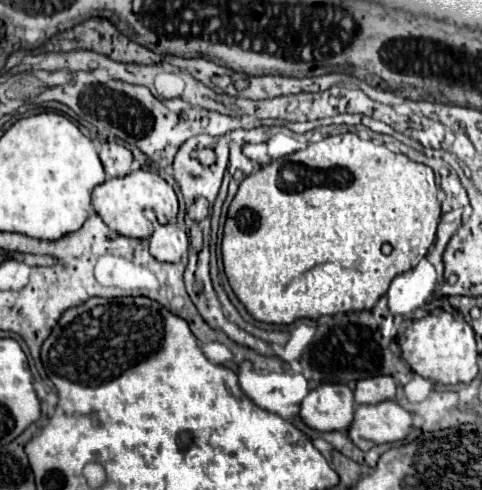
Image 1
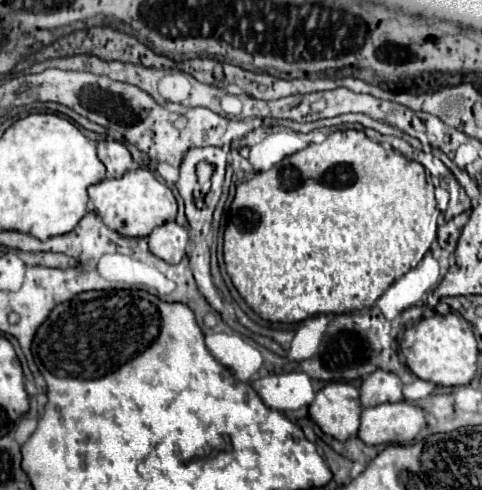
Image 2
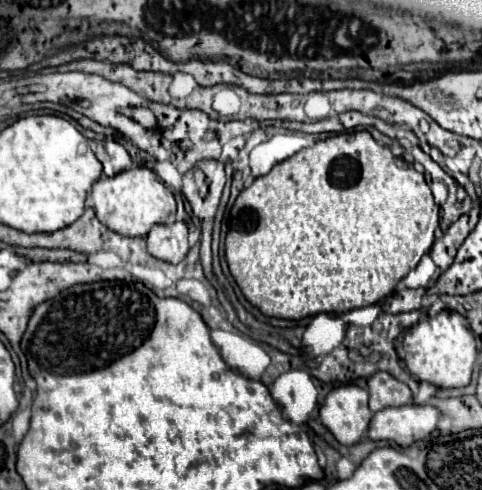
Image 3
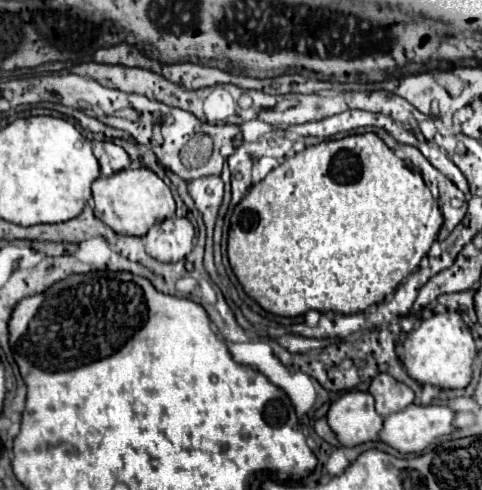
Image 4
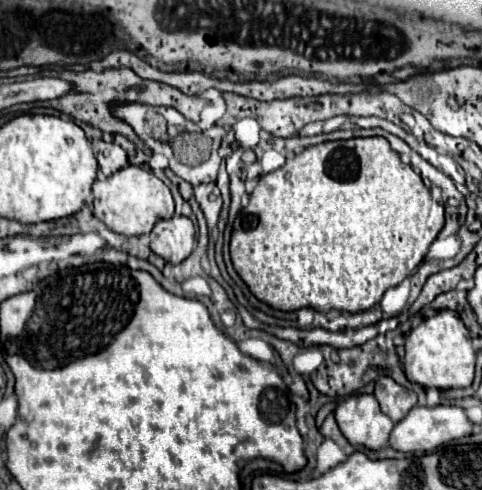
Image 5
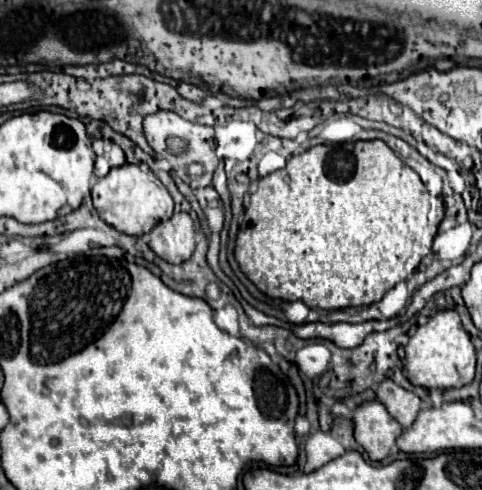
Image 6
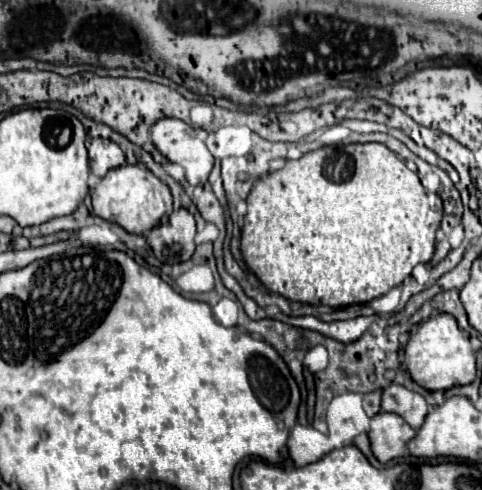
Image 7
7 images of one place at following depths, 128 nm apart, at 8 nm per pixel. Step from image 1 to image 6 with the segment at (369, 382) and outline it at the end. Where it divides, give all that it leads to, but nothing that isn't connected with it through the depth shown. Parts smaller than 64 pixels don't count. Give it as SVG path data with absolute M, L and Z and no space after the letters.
M382 380L376 390L376 400L382 402L388 410L388 414L400 422L402 428L410 428L418 410L420 410L420 398L414 392L404 390L402 386L394 384L392 380Z

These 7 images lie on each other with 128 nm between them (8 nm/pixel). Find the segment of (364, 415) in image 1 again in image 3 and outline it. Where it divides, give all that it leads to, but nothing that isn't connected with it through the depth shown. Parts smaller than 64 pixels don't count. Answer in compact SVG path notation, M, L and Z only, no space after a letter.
M406 404L400 408L382 408L370 420L368 438L396 442L406 448L436 430L438 418L440 412L434 406Z

